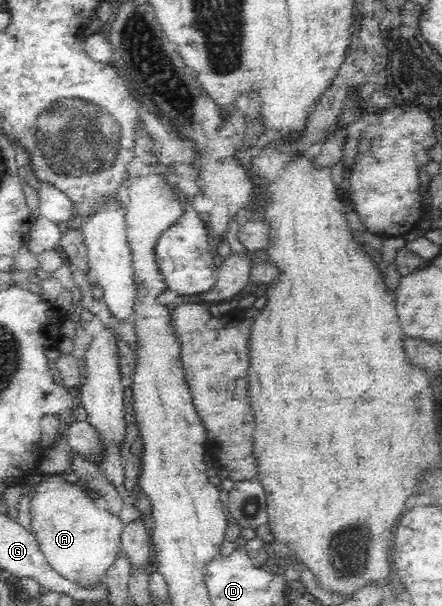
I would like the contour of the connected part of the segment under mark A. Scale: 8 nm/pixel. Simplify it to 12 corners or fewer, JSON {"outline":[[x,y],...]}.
{"outline":[[59,476],[30,494],[49,565],[104,579],[125,525]]}

